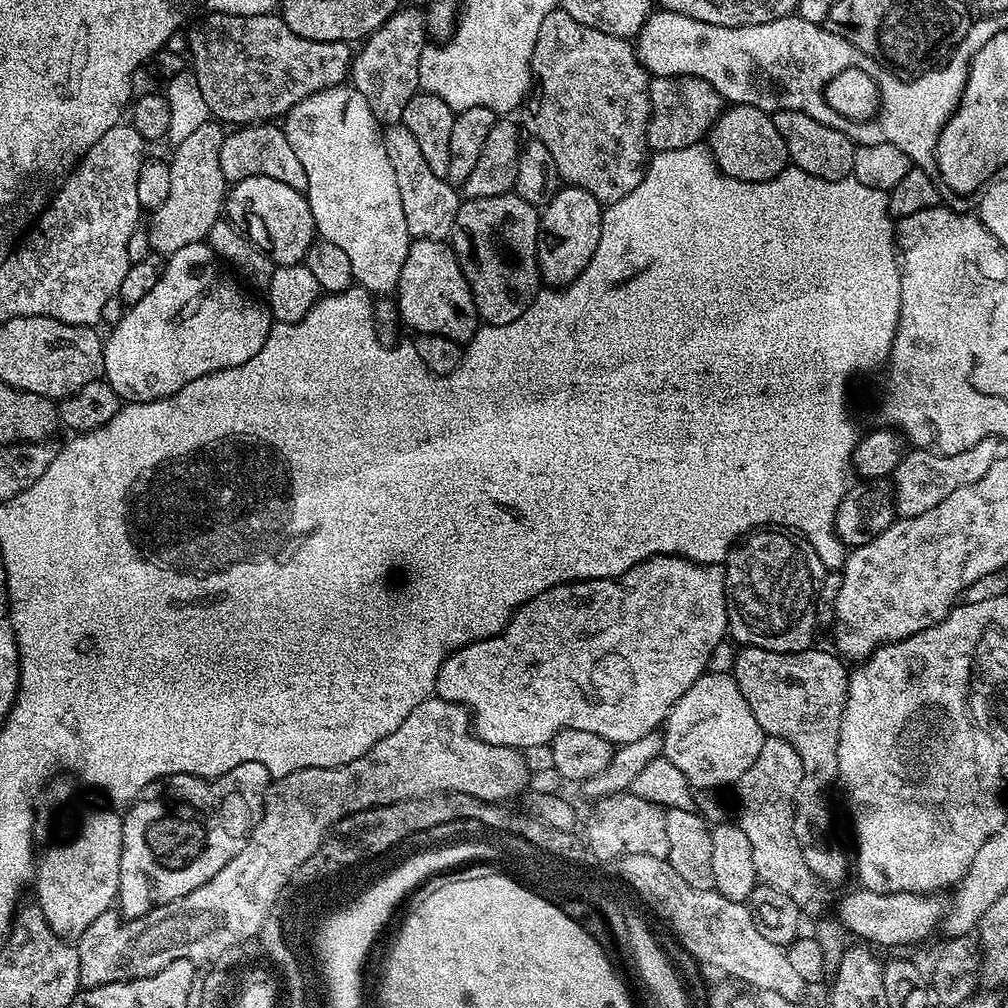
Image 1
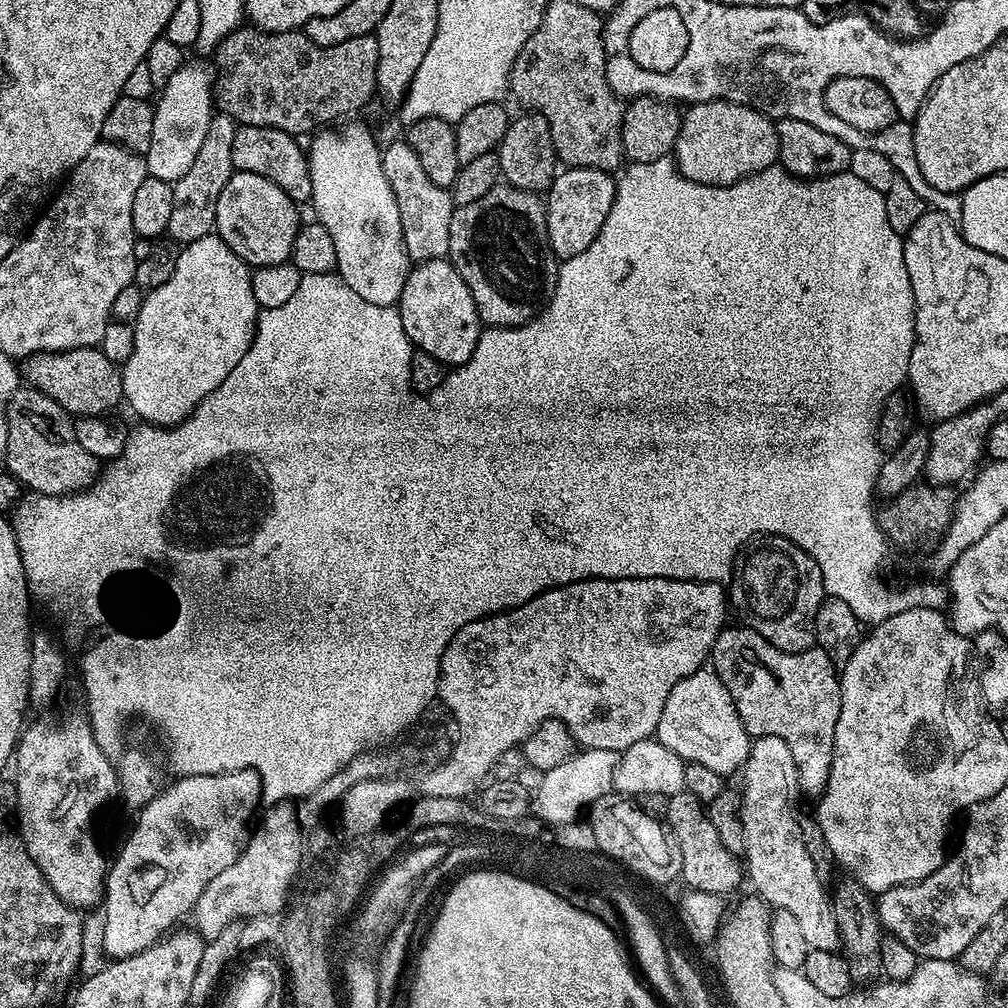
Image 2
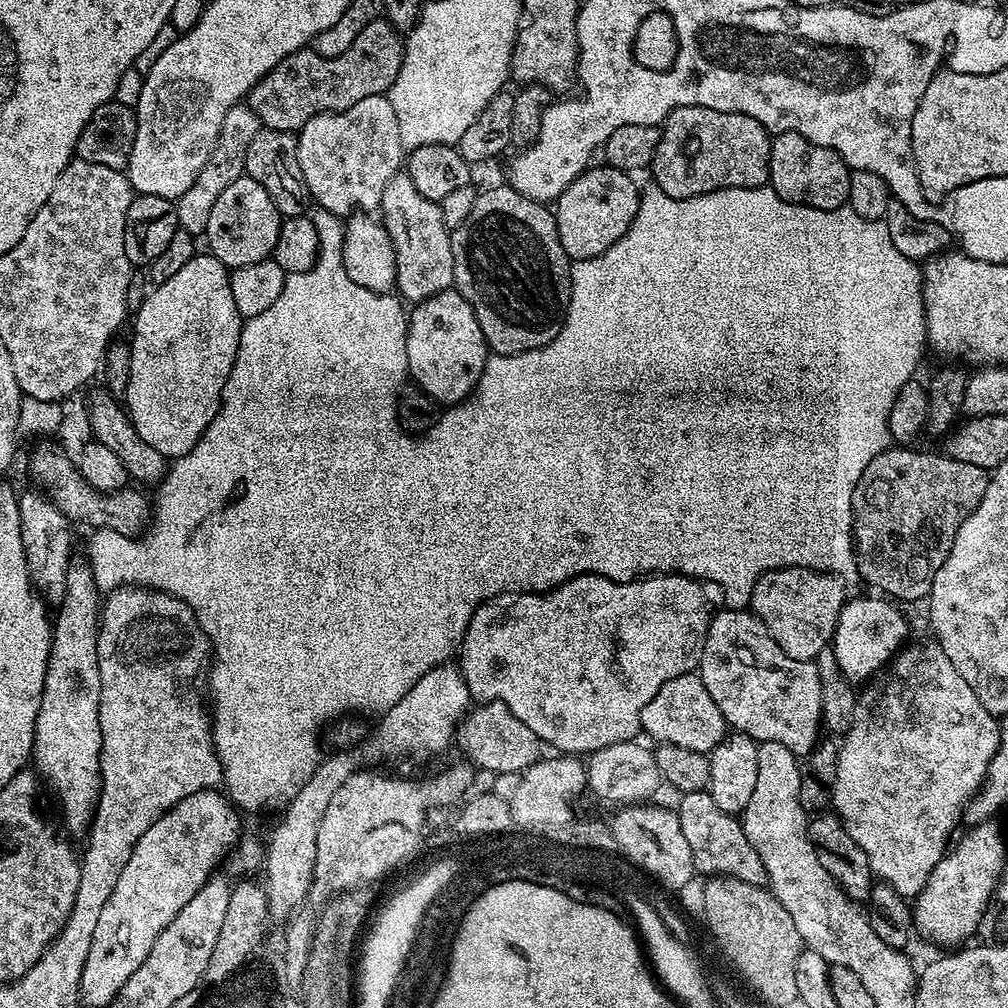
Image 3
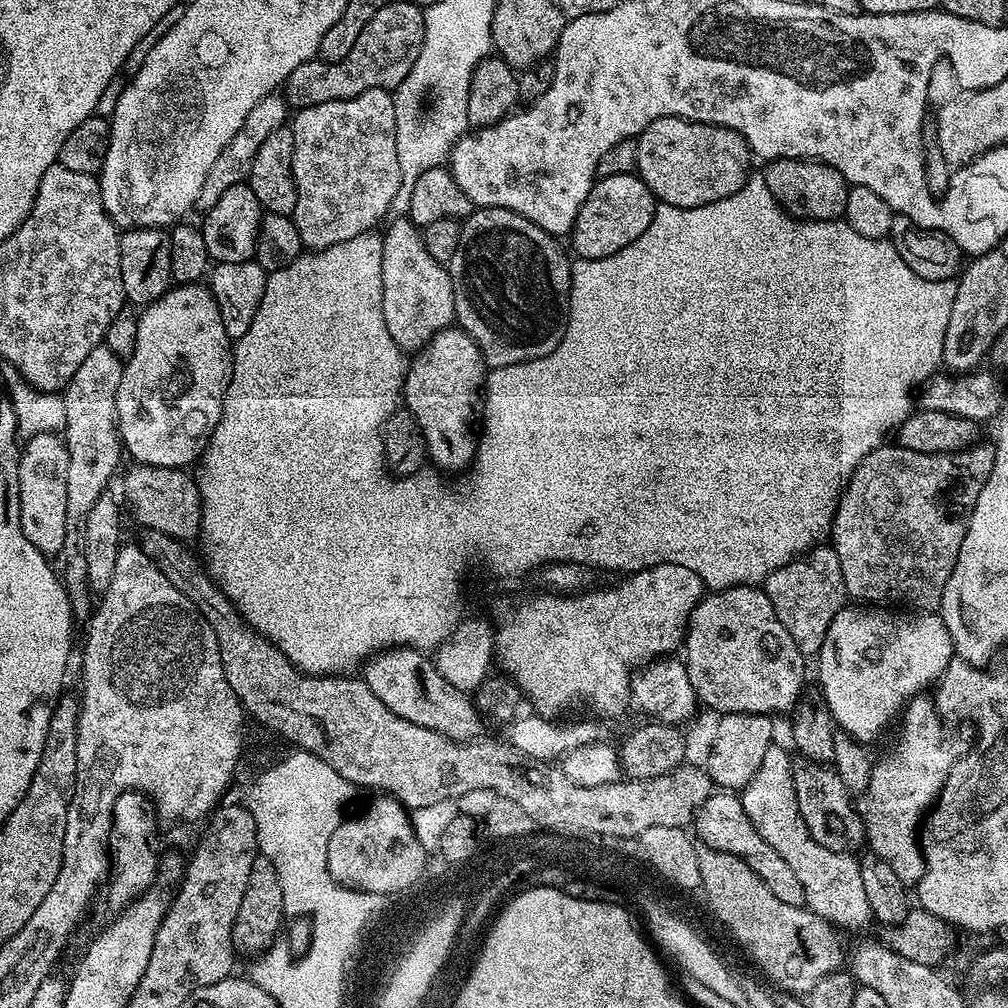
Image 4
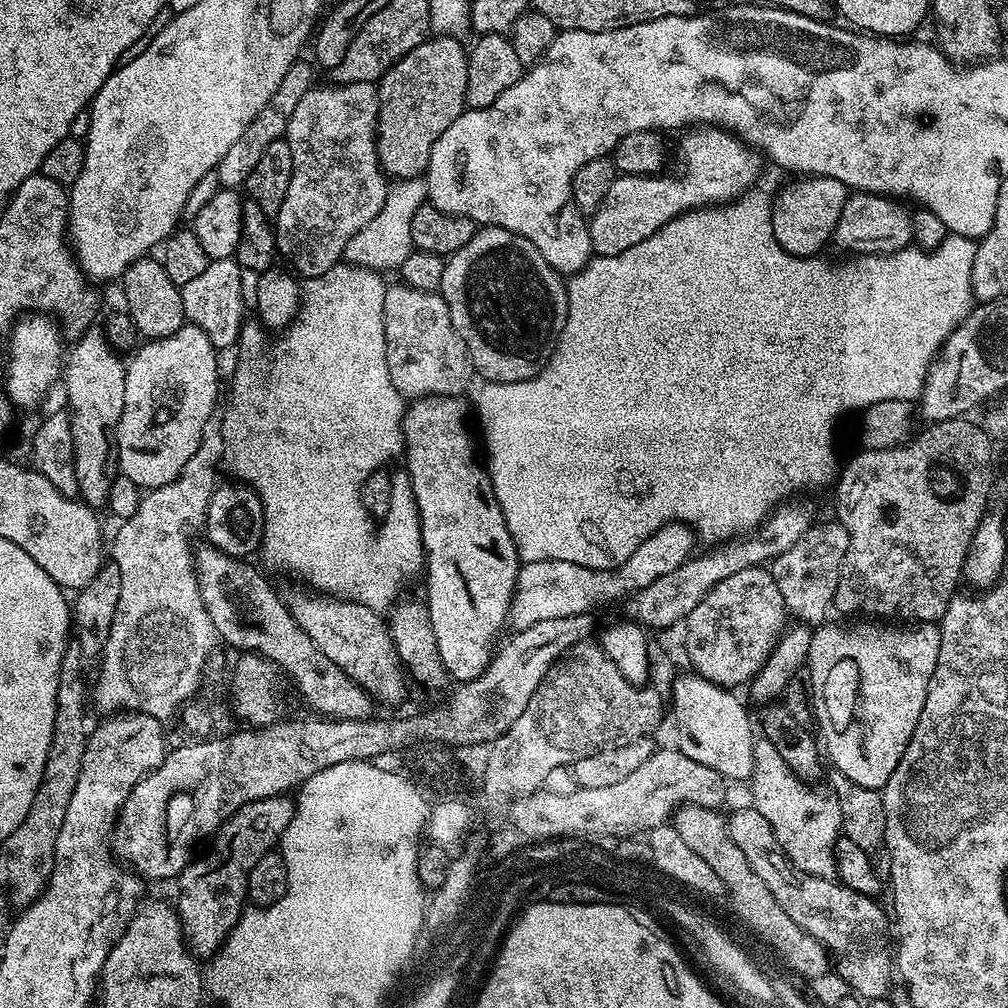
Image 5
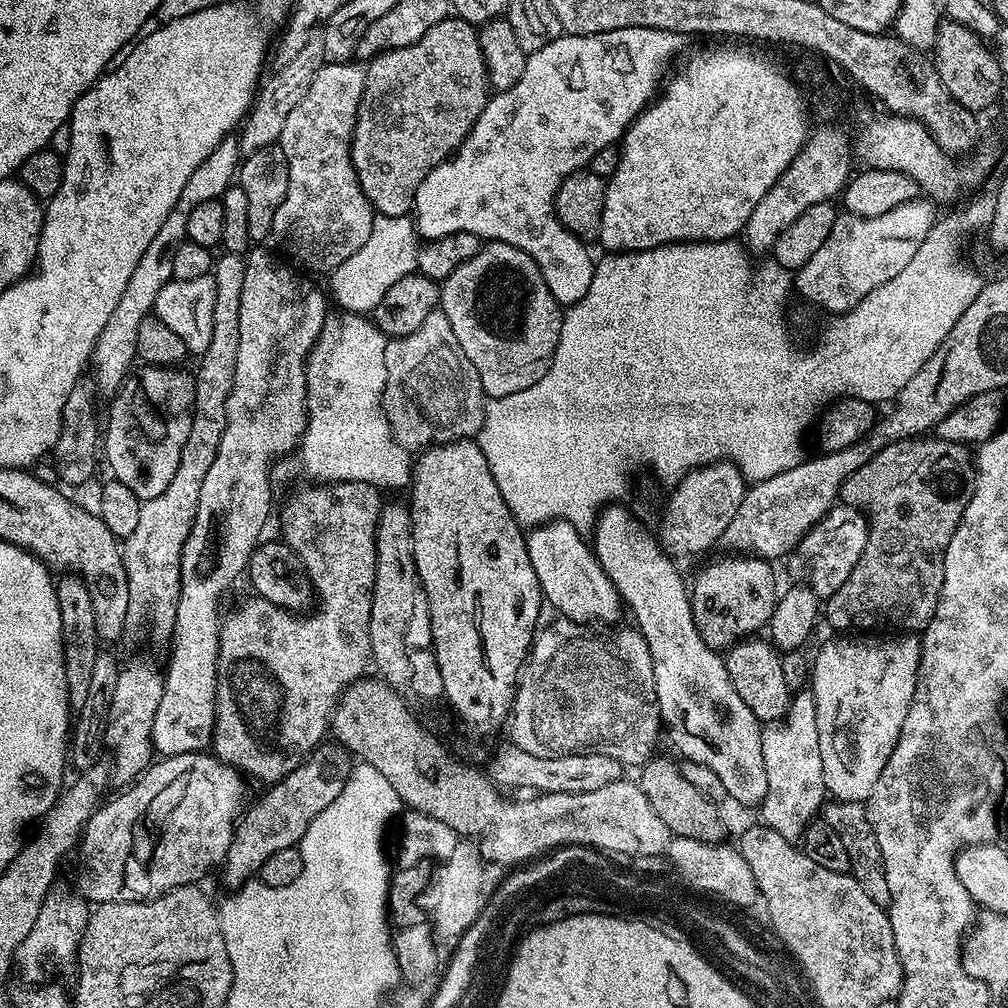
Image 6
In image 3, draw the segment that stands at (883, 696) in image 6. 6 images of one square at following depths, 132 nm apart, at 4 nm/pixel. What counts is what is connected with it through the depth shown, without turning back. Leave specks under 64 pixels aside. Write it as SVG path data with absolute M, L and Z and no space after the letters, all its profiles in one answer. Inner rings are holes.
M879 595L849 599L840 612L830 647L842 674L853 682L868 682L892 663L897 652L905 647L908 636L908 620L899 612L891 599ZM880 599L880 600L879 600ZM896 607L896 608L895 608ZM905 639L905 640L904 640Z

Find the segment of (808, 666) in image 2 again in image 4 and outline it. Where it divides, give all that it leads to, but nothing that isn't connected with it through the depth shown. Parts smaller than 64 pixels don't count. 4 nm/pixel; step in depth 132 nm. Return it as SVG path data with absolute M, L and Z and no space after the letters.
M739 584L705 595L688 622L682 659L697 701L703 707L705 704L713 708L716 714L788 714L806 688L805 653L790 638L790 630L782 626L770 598L760 586Z

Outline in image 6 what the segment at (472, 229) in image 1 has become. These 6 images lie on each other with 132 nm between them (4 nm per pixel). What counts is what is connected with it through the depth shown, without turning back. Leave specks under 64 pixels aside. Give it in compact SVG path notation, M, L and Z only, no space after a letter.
M504 240L485 243L478 254L470 258L470 262L462 262L454 274L442 281L440 308L446 318L450 318L450 327L454 329L454 338L458 338L458 346L462 346L466 358L474 362L485 397L509 396L518 394L518 390L530 390L530 386L534 386L534 382L550 370L550 362L562 334L562 305L550 294L544 275L530 254Z

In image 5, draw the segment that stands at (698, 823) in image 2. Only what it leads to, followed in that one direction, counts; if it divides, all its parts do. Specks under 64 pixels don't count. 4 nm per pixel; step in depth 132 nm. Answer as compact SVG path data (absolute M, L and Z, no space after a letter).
M751 806L740 808L733 816L727 817L727 822L730 838L734 838L734 846L738 846L738 850L742 850L742 854L746 854L746 862L750 864L754 874L758 874L758 878L762 878L762 882L766 884L766 890L770 890L770 894L774 896L778 906L782 906L785 914L803 932L813 936L835 957L834 969L841 976L843 983L847 987L849 984L853 988L849 989L864 1002L887 997L889 995L888 983L891 982L892 976L894 980L894 960L889 949L887 952L882 945L872 944L872 940L878 939L887 928L889 931L890 920L886 912L886 917L884 917L883 910L876 905L877 901L866 894L858 894L858 890L850 890L835 878L815 876L806 874L806 870L798 870L798 866L794 866L794 862L790 862L790 858L784 853L782 846L778 846L778 838L774 838L774 830L770 830L770 822L766 822L766 818L762 818L762 814L758 814L756 808Z

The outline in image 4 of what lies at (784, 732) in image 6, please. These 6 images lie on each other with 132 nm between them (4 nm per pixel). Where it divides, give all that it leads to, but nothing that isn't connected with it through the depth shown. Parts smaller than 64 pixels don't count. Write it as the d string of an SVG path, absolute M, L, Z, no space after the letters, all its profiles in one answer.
M773 742L770 750L766 750L758 774L754 774L739 793L746 818L754 822L754 830L758 830L758 834L782 854L790 870L794 870L798 882L802 882L806 907L837 929L849 928L856 932L874 920L862 883L862 870L855 855L826 850L826 846L818 846L818 842L810 838L810 830L806 830L806 822L802 822L798 814L798 798L794 798L792 762L793 757L788 756L779 743Z

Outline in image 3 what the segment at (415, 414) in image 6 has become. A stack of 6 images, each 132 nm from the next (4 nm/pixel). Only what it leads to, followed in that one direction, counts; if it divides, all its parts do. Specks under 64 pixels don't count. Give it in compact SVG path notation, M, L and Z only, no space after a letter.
M397 174L390 178L390 182L386 182L386 190L382 190L382 202L378 212L379 215L384 215L382 225L388 232L396 255L395 291L405 301L419 302L453 287L452 237L446 222L442 222L439 203L423 197L407 174Z

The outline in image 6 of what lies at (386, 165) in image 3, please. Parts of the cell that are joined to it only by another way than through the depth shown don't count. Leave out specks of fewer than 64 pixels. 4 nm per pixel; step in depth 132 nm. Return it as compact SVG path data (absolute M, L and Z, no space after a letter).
M326 62L314 74L314 82L310 82L306 98L302 98L302 102L290 110L286 127L278 141L282 154L286 154L290 186L286 186L286 198L282 198L278 214L274 214L271 239L280 243L281 250L285 252L283 255L289 261L297 260L292 262L301 269L309 268L304 269L309 273L331 274L338 266L342 266L342 262L346 262L346 258L350 258L350 254L354 254L354 250L359 250L366 243L366 238L370 238L374 209L364 197L352 165L352 135L360 109L360 95L363 93L364 68L359 63Z

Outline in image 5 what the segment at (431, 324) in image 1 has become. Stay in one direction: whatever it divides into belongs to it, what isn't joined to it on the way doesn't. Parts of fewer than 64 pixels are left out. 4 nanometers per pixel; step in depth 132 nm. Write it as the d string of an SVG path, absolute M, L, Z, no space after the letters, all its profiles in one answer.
M441 394L439 396L424 396L420 400L411 401L403 409L402 412L402 427L404 429L404 450L402 453L402 460L405 460L408 463L408 476L412 479L412 492L410 492L411 499L416 501L416 513L420 519L420 533L422 534L422 542L424 543L424 563L426 565L426 577L428 576L428 600L426 599L426 607L428 609L428 617L432 623L432 629L434 630L434 638L437 639L438 654L440 655L440 660L444 664L444 669L447 672L447 675L451 677L453 681L463 682L465 680L473 680L478 678L478 674L482 674L482 670L486 665L488 665L489 660L492 659L494 655L494 643L492 644L492 639L500 632L500 627L505 627L506 621L508 619L508 608L512 604L512 595L516 589L516 575L520 572L521 559L520 551L514 546L514 538L510 534L510 530L506 526L506 518L502 514L502 506L498 502L498 498L494 494L494 486L492 485L492 480L488 476L488 470L485 464L485 461L482 459L481 453L478 451L476 453L476 448L472 445L472 432L468 429L468 412L464 409L464 404L460 401L461 397L456 394Z

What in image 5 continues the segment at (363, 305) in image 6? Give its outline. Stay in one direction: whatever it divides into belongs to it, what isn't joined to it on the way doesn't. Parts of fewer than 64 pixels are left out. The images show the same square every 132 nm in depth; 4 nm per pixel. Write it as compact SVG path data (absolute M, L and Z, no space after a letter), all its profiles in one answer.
M411 176L408 180L396 180L389 187L386 202L382 202L382 210L358 230L346 242L343 259L349 264L356 264L359 268L370 268L373 272L388 274L388 271L399 269L401 264L412 253L412 235L410 226L414 226L414 214L418 214L420 207L428 200L427 179Z

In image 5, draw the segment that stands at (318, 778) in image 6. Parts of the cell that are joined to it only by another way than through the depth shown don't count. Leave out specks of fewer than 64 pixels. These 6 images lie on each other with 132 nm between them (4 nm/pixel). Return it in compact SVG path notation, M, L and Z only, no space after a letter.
M284 794L250 802L225 820L207 845L208 852L201 851L184 867L178 877L178 911L184 927L184 943L193 956L211 958L220 951L224 939L240 920L240 913L245 911L248 879L254 862L277 847L295 812L293 801Z

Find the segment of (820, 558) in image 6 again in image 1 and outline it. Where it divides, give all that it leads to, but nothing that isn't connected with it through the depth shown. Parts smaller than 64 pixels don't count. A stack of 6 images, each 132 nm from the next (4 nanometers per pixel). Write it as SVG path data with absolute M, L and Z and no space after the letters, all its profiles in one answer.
M765 526L759 530L753 530L743 537L733 547L728 554L728 559L723 565L724 570L724 590L728 593L728 631L731 639L737 640L737 645L747 646L749 648L765 648L771 652L806 652L813 647L814 640L812 635L816 632L818 621L816 619L816 598L818 595L818 585L823 581L826 571L824 563L818 558L818 554L814 554L814 546L810 546L810 542L799 534L793 534L788 530L777 530L772 526Z

